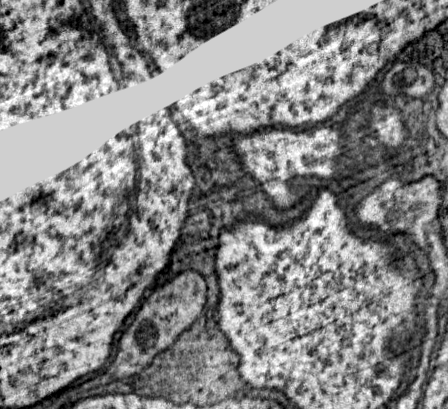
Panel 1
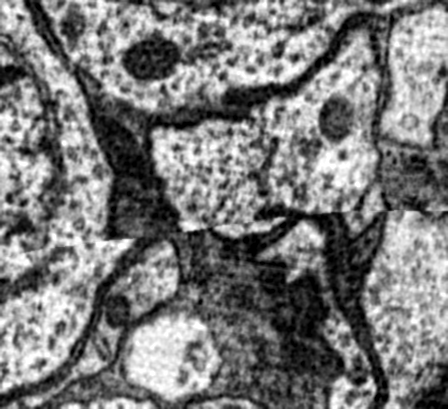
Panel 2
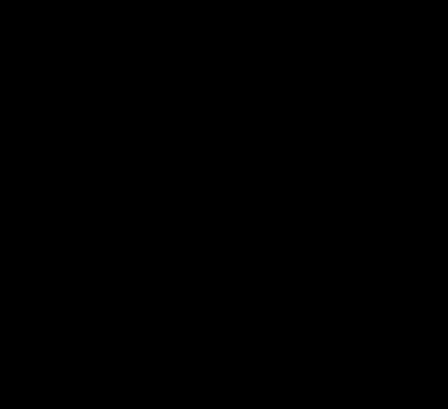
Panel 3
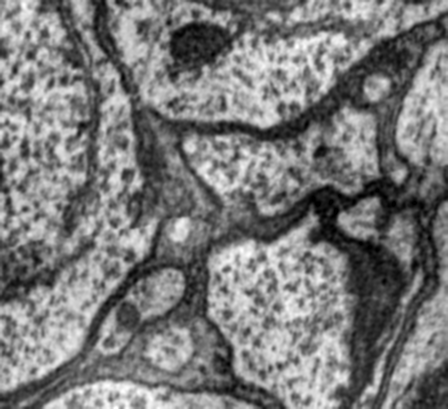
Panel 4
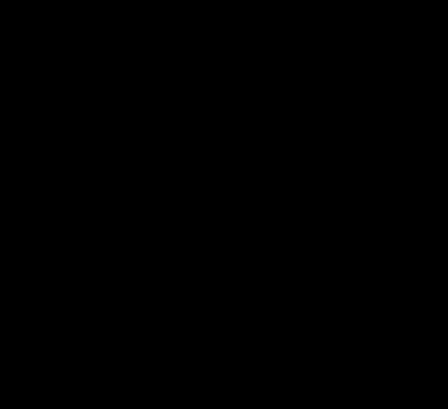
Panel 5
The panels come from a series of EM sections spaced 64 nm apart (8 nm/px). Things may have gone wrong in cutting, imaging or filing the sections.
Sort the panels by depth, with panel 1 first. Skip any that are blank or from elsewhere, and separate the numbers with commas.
1, 4, 2

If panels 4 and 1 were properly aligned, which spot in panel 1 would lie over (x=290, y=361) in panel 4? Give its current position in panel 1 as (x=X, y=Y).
(x=307, y=356)

